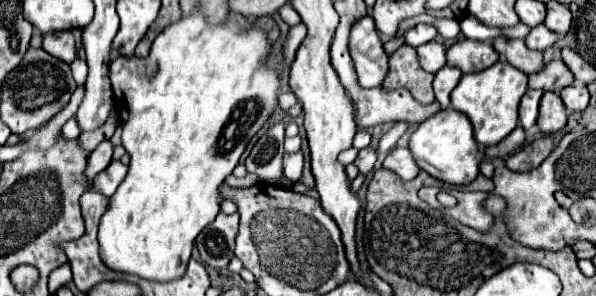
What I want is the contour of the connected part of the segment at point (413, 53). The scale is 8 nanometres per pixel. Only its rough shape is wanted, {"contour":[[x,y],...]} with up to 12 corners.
{"contour":[[403,44],[389,58],[385,90],[407,88],[419,102],[435,102],[433,74],[417,50]]}

